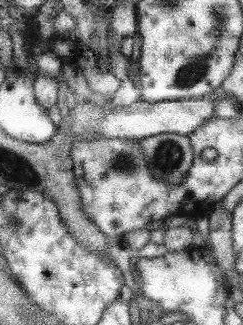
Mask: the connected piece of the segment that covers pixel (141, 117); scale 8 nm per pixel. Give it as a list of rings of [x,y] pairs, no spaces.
[[[211,97],[205,99],[184,99],[178,101],[163,101],[158,103],[139,102],[133,103],[130,107],[112,107],[111,104],[98,106],[89,99],[80,99],[79,103],[69,117],[63,120],[70,125],[72,135],[76,140],[82,139],[88,131],[100,131],[100,137],[108,139],[137,140],[148,137],[159,136],[160,134],[178,134],[191,136],[199,130],[204,123],[216,116],[216,103]]]

